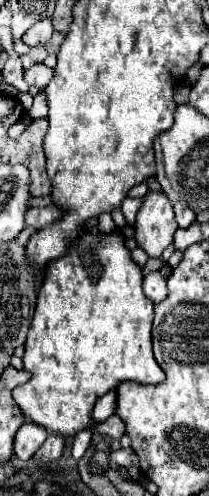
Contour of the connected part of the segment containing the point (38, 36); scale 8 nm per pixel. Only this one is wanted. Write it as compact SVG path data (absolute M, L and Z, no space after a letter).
M43 19L39 23L35 23L25 35L23 35L23 43L29 47L37 47L49 41L49 37L53 35L53 25L49 19Z

